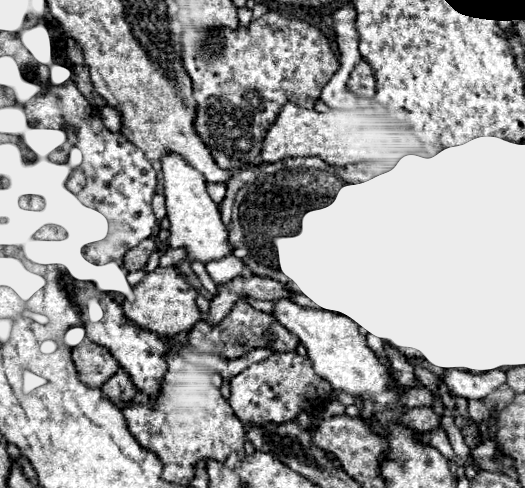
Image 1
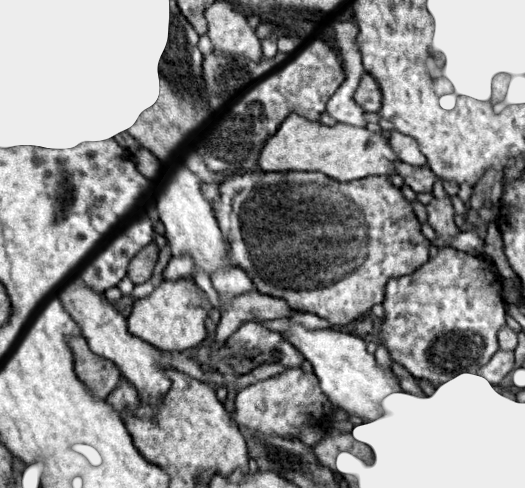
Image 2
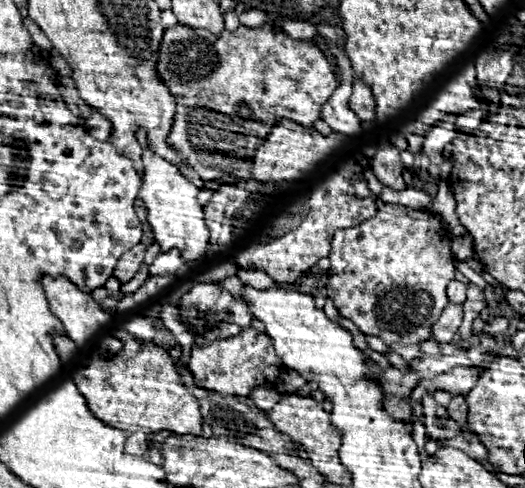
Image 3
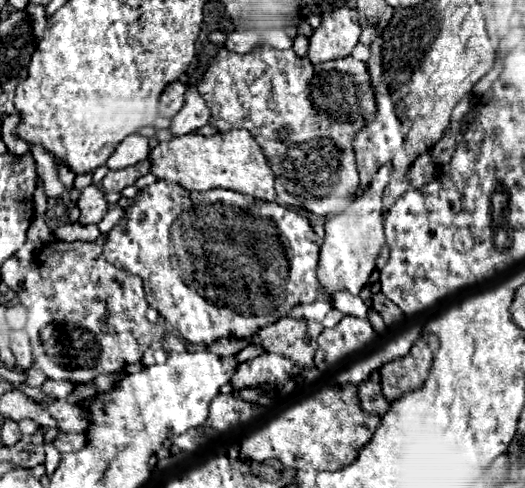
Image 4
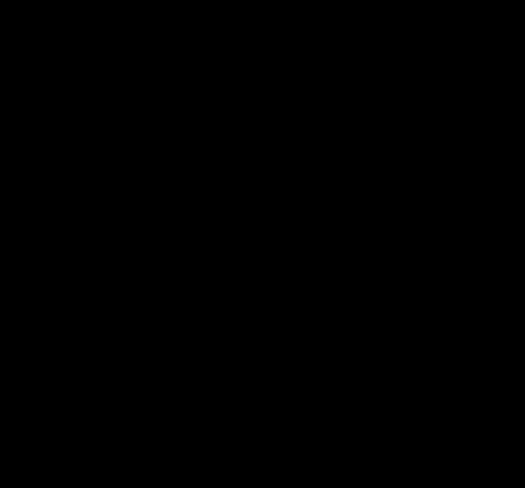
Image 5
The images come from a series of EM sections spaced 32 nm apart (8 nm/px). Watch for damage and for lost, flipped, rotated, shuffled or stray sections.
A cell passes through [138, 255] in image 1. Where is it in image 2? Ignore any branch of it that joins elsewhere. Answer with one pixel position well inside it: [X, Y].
[141, 269]

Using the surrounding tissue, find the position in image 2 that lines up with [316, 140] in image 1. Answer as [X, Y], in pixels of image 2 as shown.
[319, 153]

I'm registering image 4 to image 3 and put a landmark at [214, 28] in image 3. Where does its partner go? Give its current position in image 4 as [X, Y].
[317, 59]

